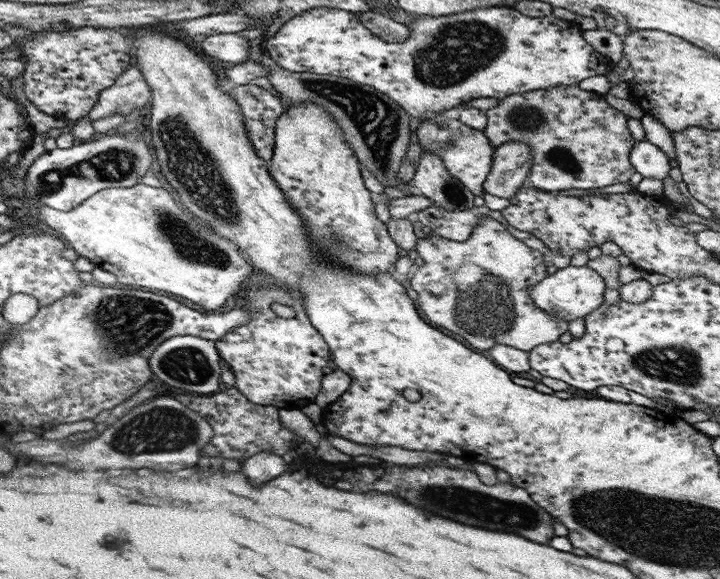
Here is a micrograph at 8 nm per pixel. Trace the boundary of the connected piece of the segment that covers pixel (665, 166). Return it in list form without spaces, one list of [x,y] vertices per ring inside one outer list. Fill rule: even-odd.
[[[645,139],[633,142],[628,161],[634,172],[641,174],[643,178],[655,178],[655,180],[663,180],[672,165],[664,152]]]

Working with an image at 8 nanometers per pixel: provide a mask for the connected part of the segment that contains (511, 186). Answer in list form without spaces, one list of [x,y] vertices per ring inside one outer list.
[[[505,142],[493,149],[491,169],[482,184],[482,191],[510,199],[527,179],[531,167],[531,148],[525,142]]]

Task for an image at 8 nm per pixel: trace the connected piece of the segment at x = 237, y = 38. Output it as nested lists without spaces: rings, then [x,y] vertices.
[[[215,33],[206,36],[198,46],[211,58],[232,66],[242,63],[249,54],[249,43],[239,33]]]

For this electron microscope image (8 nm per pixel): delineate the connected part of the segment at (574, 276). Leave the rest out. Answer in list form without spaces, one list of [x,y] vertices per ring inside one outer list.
[[[567,265],[557,269],[553,274],[545,275],[532,287],[529,287],[528,296],[531,303],[539,311],[548,316],[558,317],[568,324],[578,319],[585,319],[593,310],[603,303],[605,284],[603,278],[592,268],[584,266]]]

